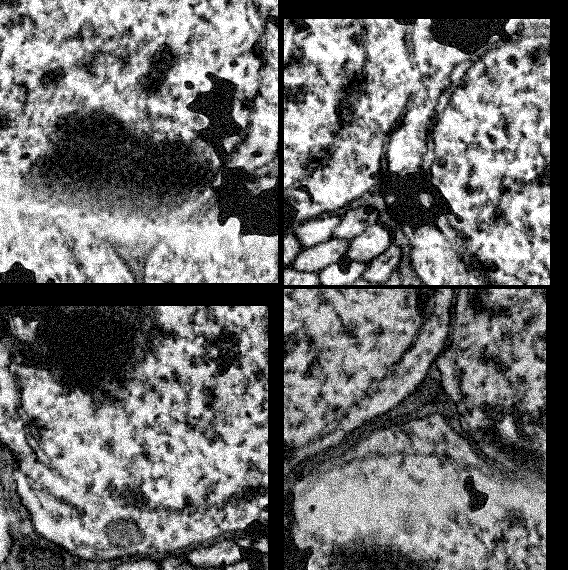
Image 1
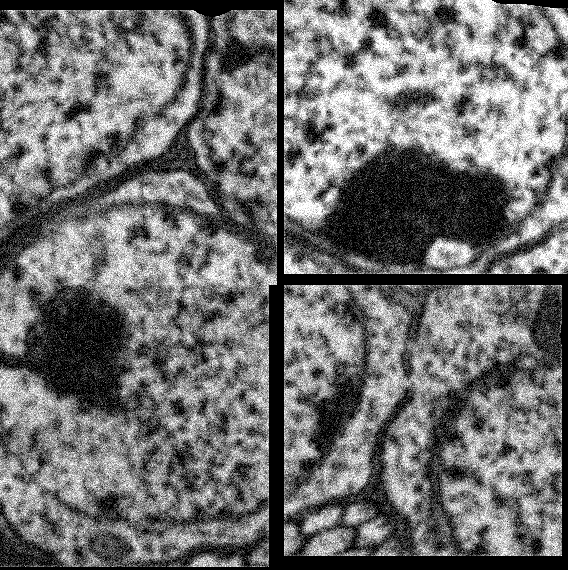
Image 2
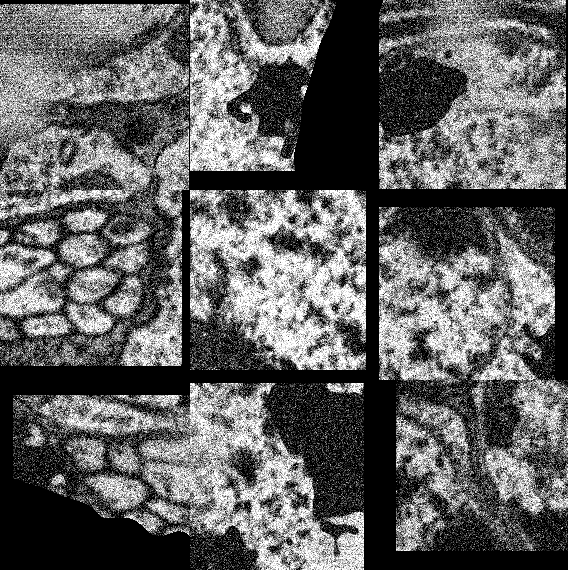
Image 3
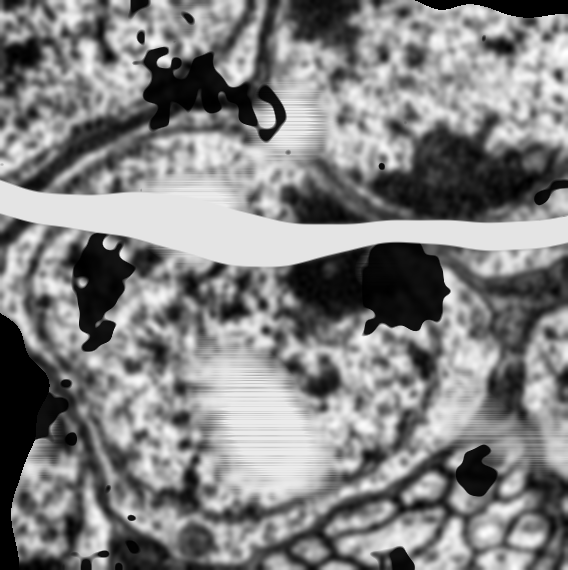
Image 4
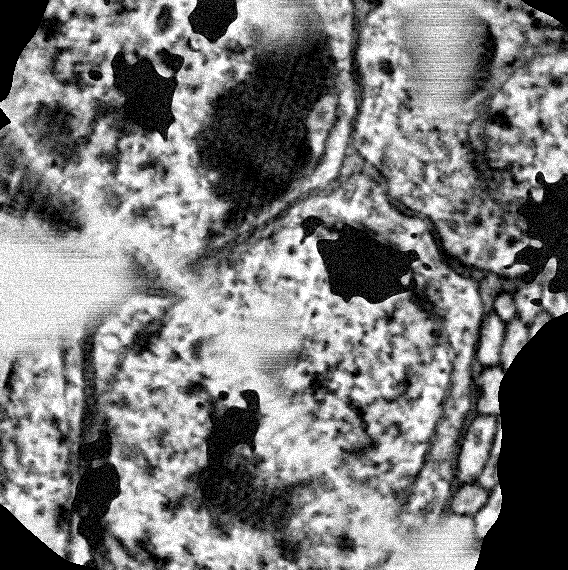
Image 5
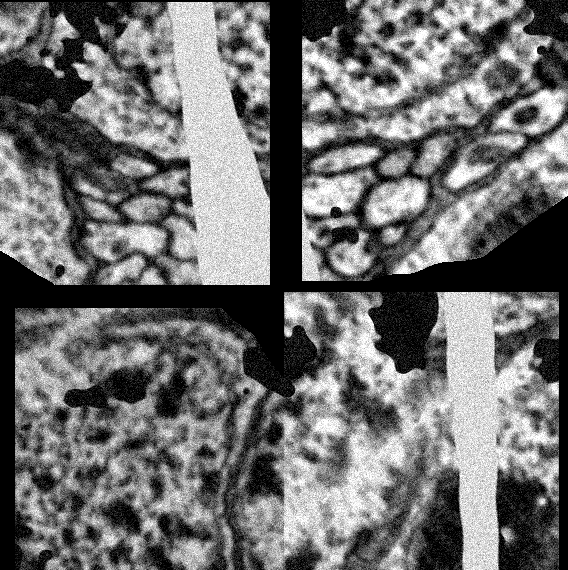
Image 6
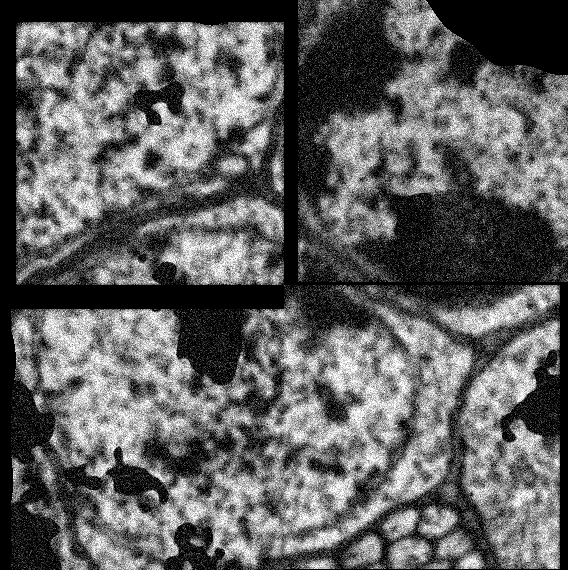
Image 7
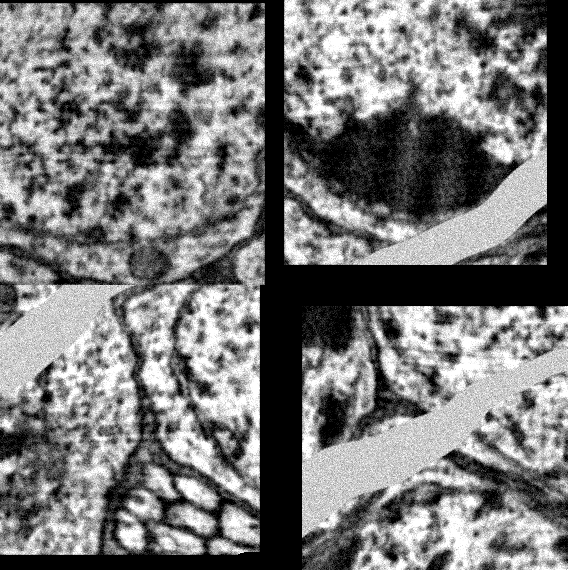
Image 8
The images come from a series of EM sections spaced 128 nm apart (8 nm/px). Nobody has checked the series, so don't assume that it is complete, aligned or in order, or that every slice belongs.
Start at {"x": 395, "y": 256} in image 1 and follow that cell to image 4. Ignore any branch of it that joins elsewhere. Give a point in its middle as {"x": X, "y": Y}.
{"x": 529, "y": 533}

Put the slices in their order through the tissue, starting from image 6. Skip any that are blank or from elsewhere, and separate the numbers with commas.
6, 4, 3, 7, 8, 5, 2, 1

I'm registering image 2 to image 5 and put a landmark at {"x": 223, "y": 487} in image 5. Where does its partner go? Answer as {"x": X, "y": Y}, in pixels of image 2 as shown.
{"x": 78, "y": 339}

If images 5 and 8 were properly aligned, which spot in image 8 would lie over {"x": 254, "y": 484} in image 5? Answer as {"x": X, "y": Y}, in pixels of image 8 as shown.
{"x": 176, "y": 90}

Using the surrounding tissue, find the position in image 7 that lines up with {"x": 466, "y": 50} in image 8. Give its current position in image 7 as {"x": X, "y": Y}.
{"x": 425, "y": 138}

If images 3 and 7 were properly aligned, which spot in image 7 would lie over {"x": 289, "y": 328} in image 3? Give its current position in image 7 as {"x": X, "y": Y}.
{"x": 532, "y": 172}

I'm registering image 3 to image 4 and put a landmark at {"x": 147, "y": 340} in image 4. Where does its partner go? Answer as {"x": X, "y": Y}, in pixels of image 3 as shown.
{"x": 447, "y": 181}

